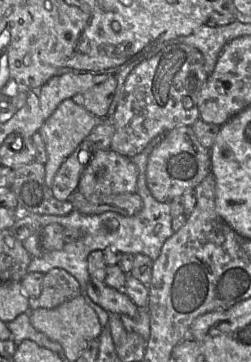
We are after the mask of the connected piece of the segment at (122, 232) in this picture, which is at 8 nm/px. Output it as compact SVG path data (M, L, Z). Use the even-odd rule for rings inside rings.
M155 139L139 154L131 157L131 161L138 170L136 193L141 197L142 209L133 216L123 216L116 212L107 211L101 214L86 215L77 210L72 210L66 216L42 215L41 227L51 223L58 223L66 228L76 228L80 231L80 237L71 243L66 243L62 249L56 251L44 251L40 257L32 257L28 266L28 273L47 273L51 269L61 268L70 273L79 283L81 293L86 293L87 283L90 279L88 273L88 255L95 250L116 249L119 252L129 254L144 254L155 261L160 255L165 241L170 238L172 230L172 216L170 214L170 203L159 202L151 194L146 182L146 169L148 158L152 150L161 142Z

